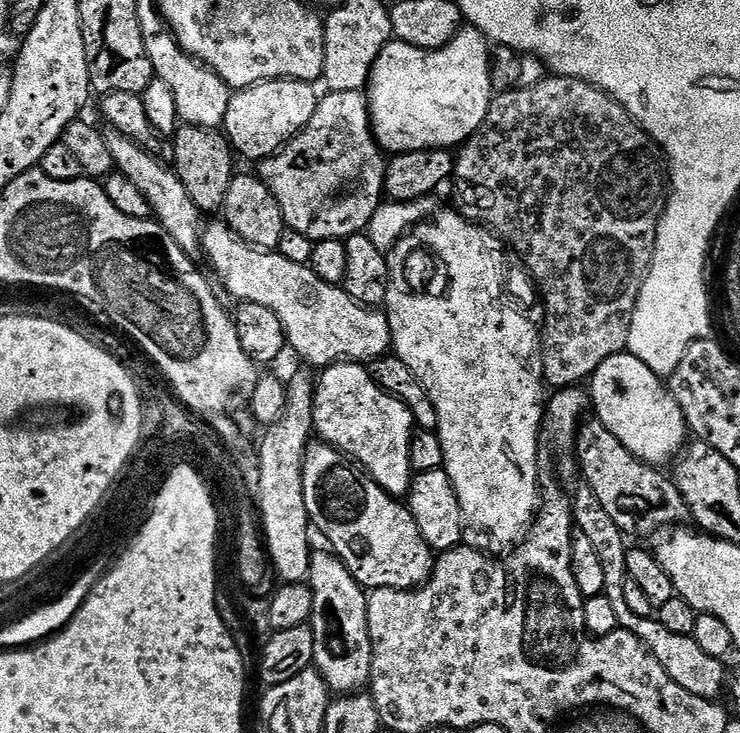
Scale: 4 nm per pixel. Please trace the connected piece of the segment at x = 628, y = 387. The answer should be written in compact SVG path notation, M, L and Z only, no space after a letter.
M627 350L619 352L596 368L590 377L591 384L590 404L595 419L641 462L664 466L683 449L689 430L682 410L668 391L667 383L656 376L646 362L634 358Z

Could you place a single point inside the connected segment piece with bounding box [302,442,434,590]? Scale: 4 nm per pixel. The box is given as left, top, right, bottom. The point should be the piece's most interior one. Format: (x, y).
(372, 532)

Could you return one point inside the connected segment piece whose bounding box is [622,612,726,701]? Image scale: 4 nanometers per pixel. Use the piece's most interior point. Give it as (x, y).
(702, 674)

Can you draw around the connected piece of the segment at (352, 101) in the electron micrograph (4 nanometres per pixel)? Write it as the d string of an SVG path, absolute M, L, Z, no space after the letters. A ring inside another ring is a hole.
M359 91L328 92L314 110L314 118L294 137L289 144L274 156L259 165L259 179L270 190L284 215L285 225L313 242L322 240L343 241L349 236L363 233L370 218L382 203L384 190L385 157L372 136L372 125L368 123L368 106ZM352 124L362 124L360 140Z

